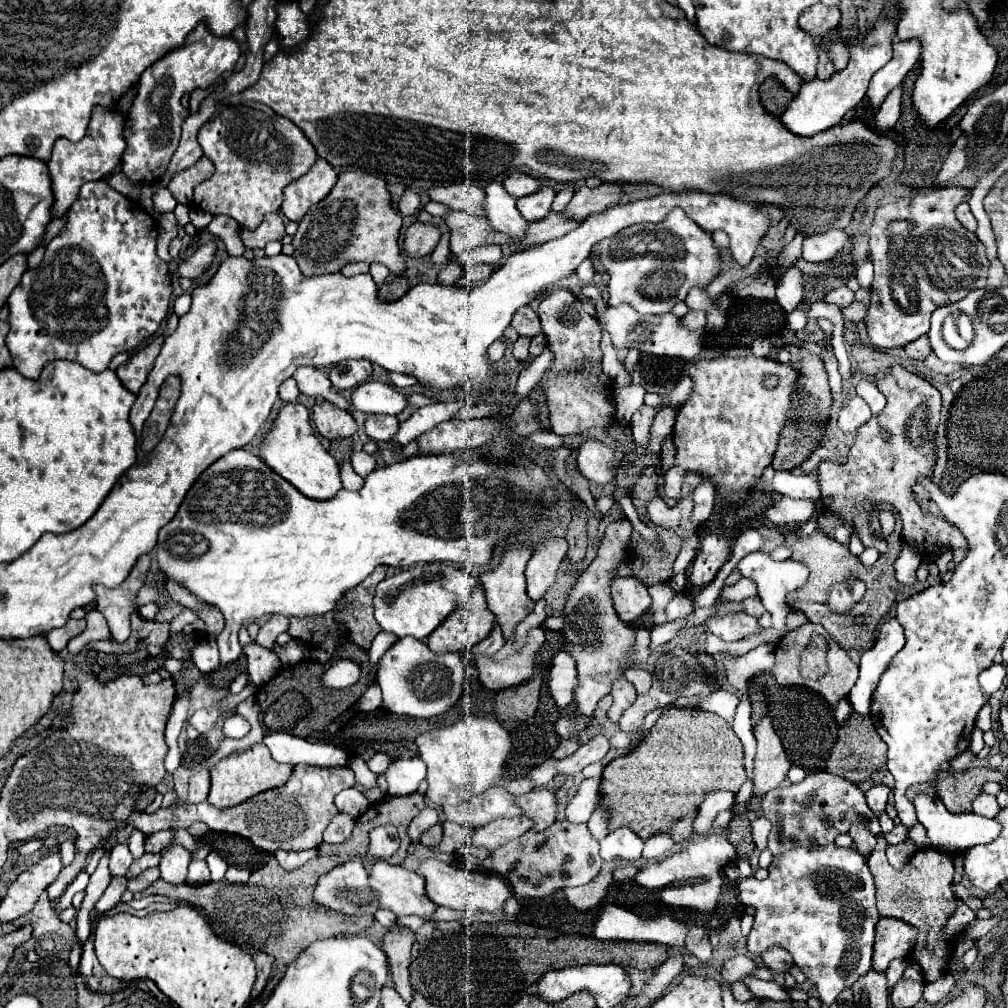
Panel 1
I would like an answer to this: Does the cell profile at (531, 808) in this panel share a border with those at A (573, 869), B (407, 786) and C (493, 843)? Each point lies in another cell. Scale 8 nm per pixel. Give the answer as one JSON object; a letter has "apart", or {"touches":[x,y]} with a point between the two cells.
{"A":{"touches":[545,829]},"B":"apart","C":{"touches":[529,818]}}

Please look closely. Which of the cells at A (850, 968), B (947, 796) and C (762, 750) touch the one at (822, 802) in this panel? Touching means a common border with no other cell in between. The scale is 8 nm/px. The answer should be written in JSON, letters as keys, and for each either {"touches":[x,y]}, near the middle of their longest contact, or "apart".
{"A":{"touches":[804,846]},"B":"apart","C":{"touches":[772,788]}}

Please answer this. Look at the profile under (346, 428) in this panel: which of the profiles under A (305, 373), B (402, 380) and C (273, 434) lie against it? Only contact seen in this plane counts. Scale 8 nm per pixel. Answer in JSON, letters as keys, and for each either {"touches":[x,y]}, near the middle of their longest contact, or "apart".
{"A":{"touches":[336,405]},"B":"apart","C":{"touches":[312,424]}}

